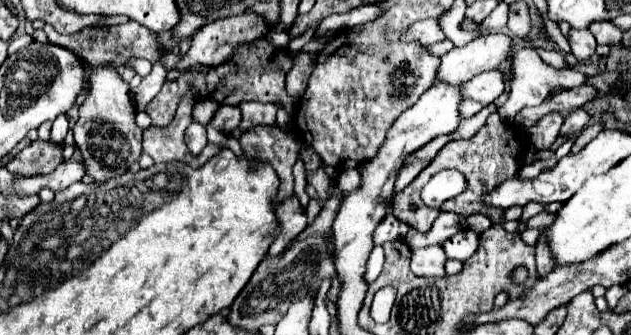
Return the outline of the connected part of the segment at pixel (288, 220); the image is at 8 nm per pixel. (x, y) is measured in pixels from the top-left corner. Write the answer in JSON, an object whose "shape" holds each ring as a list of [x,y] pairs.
{"shape":[[[298,198],[286,200],[286,204],[280,204],[276,210],[276,218],[280,224],[280,232],[274,238],[274,242],[268,248],[268,256],[280,254],[304,228],[306,228],[306,212],[300,208]]]}

